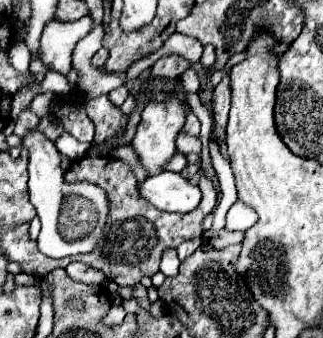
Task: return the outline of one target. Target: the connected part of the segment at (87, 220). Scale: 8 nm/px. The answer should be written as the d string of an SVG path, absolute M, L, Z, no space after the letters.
M38 128L30 130L22 138L22 144L30 154L30 164L28 164L30 202L34 204L42 220L38 248L50 258L66 258L90 252L90 248L94 248L98 236L102 234L102 226L106 224L106 212L108 212L106 194L102 194L98 186L86 182L68 184L64 180L64 172L60 170L60 152L56 150L54 142L48 140Z

